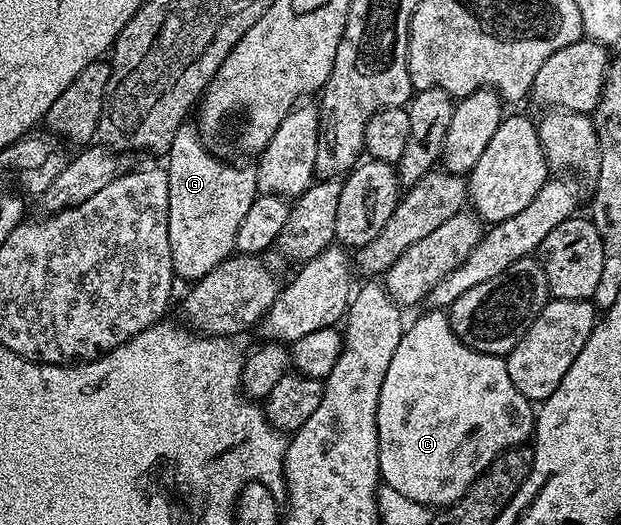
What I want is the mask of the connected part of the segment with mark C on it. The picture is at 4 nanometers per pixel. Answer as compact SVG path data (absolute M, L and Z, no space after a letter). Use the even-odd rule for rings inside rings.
M431 309L426 313L428 315L421 316L412 327L410 324L404 330L401 345L397 345L397 353L393 353L393 361L389 361L389 373L385 373L385 381L381 381L381 393L377 401L379 478L389 489L401 493L401 497L409 501L423 503L429 509L442 509L456 503L501 452L509 450L510 447L522 447L534 436L537 411L532 400L525 398L521 389L513 385L513 380L509 378L506 358L486 355L466 347L451 331L451 320L442 310Z

